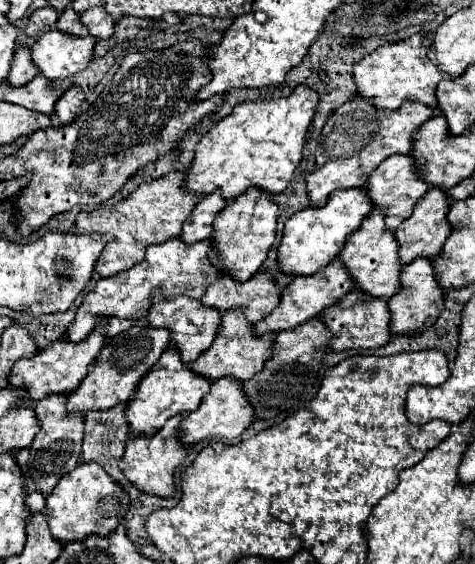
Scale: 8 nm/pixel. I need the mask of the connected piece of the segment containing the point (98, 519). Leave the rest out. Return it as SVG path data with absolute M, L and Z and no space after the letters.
M82 463L68 475L64 475L54 491L46 497L46 521L54 539L82 541L88 535L110 535L122 521L128 509L128 495L118 483L106 477L106 471L94 463Z

